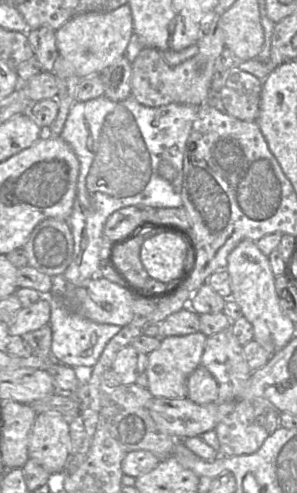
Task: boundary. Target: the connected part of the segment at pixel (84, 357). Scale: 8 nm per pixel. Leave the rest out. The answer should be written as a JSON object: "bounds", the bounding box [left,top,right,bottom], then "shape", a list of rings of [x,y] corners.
{"bounds":[45,295,121,375],"shape":[[[45,295],[51,302],[49,325],[52,329],[51,356],[54,360],[71,366],[83,375],[98,362],[107,343],[121,330],[121,326],[96,323],[71,311],[52,295]]]}

